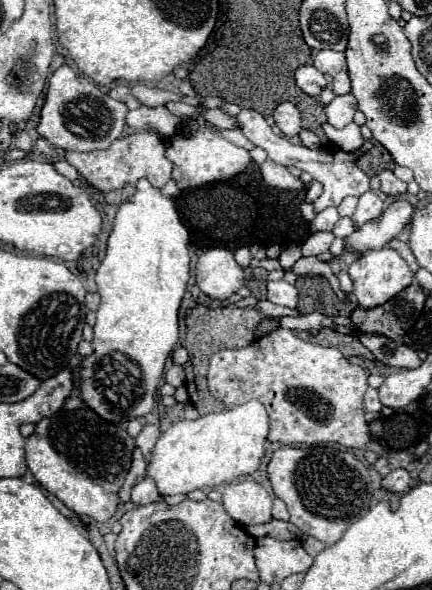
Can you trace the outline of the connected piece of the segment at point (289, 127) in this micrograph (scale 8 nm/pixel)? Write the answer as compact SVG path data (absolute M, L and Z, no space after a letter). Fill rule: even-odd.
M280 103L276 109L274 109L274 121L276 121L276 125L280 127L280 131L283 134L287 134L289 137L292 134L298 134L301 127L301 113L298 111L298 107L296 105L292 105L292 103Z

